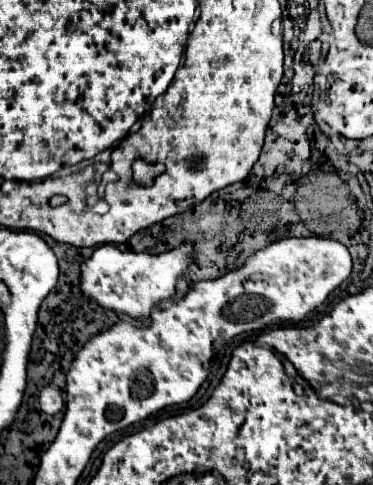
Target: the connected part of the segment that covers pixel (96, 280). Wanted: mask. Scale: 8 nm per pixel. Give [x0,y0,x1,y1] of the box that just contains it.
[82,242,190,320]

